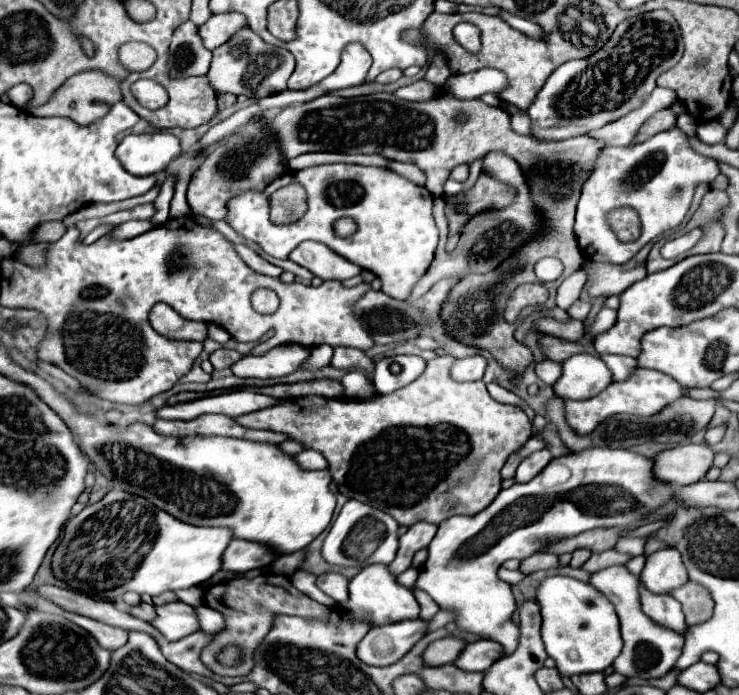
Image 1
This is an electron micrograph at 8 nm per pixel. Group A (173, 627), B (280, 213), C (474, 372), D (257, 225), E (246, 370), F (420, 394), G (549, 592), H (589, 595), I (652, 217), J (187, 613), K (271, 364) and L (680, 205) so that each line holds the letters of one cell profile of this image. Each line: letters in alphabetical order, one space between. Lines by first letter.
A J
B
C
D
E K
F
G H
I L

